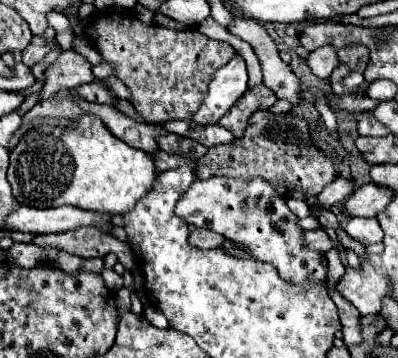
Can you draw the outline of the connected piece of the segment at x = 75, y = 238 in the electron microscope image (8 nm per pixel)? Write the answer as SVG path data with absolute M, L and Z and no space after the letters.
M79 227L73 231L53 233L53 235L39 235L33 239L33 243L39 245L53 245L57 249L63 249L67 253L79 255L79 257L105 257L107 253L115 253L119 263L123 263L125 269L135 269L135 255L129 243L115 239L109 233L103 233L97 227Z

